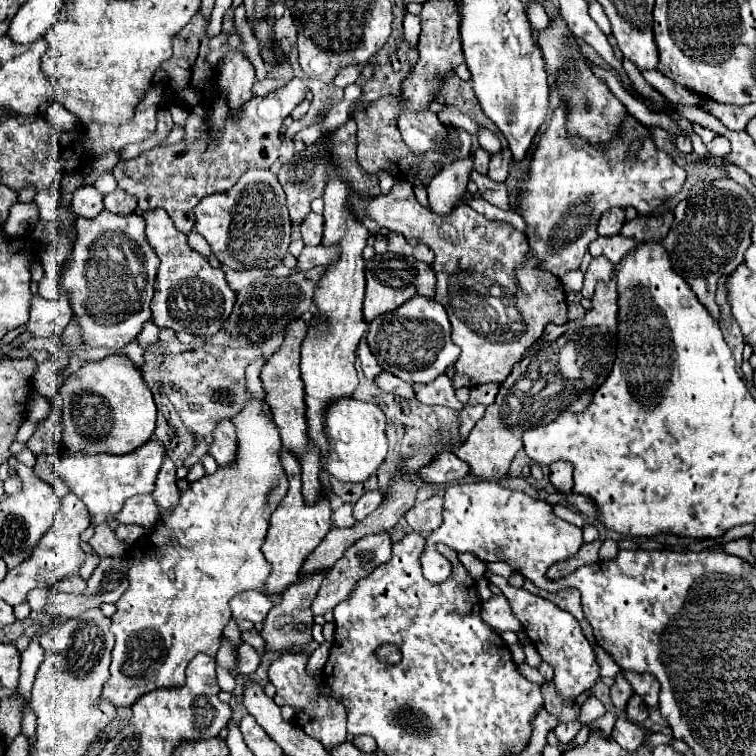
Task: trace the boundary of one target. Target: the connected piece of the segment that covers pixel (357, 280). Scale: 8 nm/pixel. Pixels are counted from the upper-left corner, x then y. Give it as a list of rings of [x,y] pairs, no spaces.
[[[328,168],[328,176],[330,182],[326,184],[324,190],[324,238],[322,244],[324,246],[332,246],[332,244],[340,244],[340,260],[332,266],[328,266],[326,274],[322,276],[316,294],[314,294],[314,304],[318,306],[318,312],[314,314],[314,318],[308,324],[308,336],[302,344],[302,362],[300,362],[300,370],[302,370],[302,380],[306,386],[306,418],[308,418],[308,436],[314,440],[314,444],[320,446],[320,450],[328,448],[326,436],[324,436],[324,408],[342,396],[352,396],[354,388],[358,386],[358,378],[356,378],[356,370],[354,370],[354,360],[356,360],[356,346],[360,342],[360,338],[366,334],[366,320],[362,314],[362,302],[364,302],[364,260],[362,260],[362,250],[366,246],[366,238],[370,236],[368,230],[362,226],[362,222],[358,222],[352,212],[348,210],[348,198],[352,196],[352,190],[348,184],[344,184],[338,176],[336,170]]]

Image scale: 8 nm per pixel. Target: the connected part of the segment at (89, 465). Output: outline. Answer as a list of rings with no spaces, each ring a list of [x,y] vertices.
[[[150,440],[150,444],[144,444],[138,448],[138,452],[130,452],[126,456],[110,456],[110,454],[98,454],[98,456],[86,456],[86,454],[66,454],[62,452],[58,472],[62,480],[68,484],[70,492],[76,494],[88,508],[90,524],[108,524],[112,530],[118,526],[118,520],[114,514],[118,514],[126,502],[126,498],[136,494],[150,494],[154,490],[156,474],[164,460],[164,446],[160,442]]]

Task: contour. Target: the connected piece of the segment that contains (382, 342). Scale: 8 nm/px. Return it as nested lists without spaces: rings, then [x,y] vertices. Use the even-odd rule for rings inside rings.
[[[414,296],[404,302],[402,308],[372,320],[366,340],[380,368],[410,384],[436,380],[436,376],[444,374],[460,356],[460,348],[450,340],[450,320],[444,306],[426,296]]]

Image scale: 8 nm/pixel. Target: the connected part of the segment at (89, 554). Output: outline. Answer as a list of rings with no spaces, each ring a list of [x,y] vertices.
[[[81,542],[80,547],[85,552],[86,559],[80,567],[79,574],[85,581],[87,581],[90,578],[92,572],[98,566],[100,562],[100,556],[92,551],[92,547],[87,542]]]

